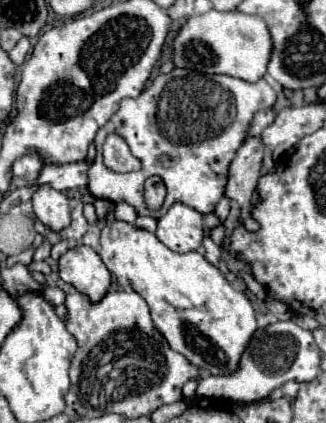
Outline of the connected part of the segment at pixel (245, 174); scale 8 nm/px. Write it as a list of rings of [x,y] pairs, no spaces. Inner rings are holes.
[[[257,136],[245,138],[241,148],[237,150],[231,166],[229,166],[229,182],[225,196],[231,200],[237,200],[243,210],[243,222],[249,230],[257,230],[255,222],[247,218],[247,210],[251,210],[251,198],[257,186],[257,180],[261,176],[261,164],[263,164],[263,152],[265,146],[259,142]]]

